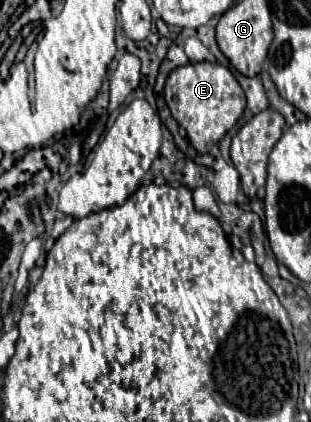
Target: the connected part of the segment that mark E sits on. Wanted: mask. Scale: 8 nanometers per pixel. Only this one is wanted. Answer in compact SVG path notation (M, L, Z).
M199 62L175 68L169 74L165 82L165 102L179 126L187 130L187 136L197 152L205 154L225 136L227 130L235 126L239 116L243 114L245 92L237 84L229 68L211 62Z

